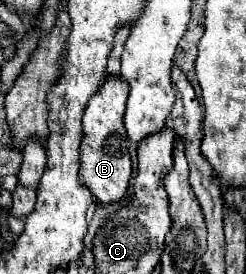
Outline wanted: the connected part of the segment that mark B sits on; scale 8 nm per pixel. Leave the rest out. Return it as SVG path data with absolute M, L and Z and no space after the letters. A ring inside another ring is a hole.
M107 77L103 87L89 101L83 115L83 141L81 141L81 169L79 179L91 191L99 205L111 205L127 195L131 179L131 157L127 149L127 133L123 127L125 101L129 85L121 77Z

